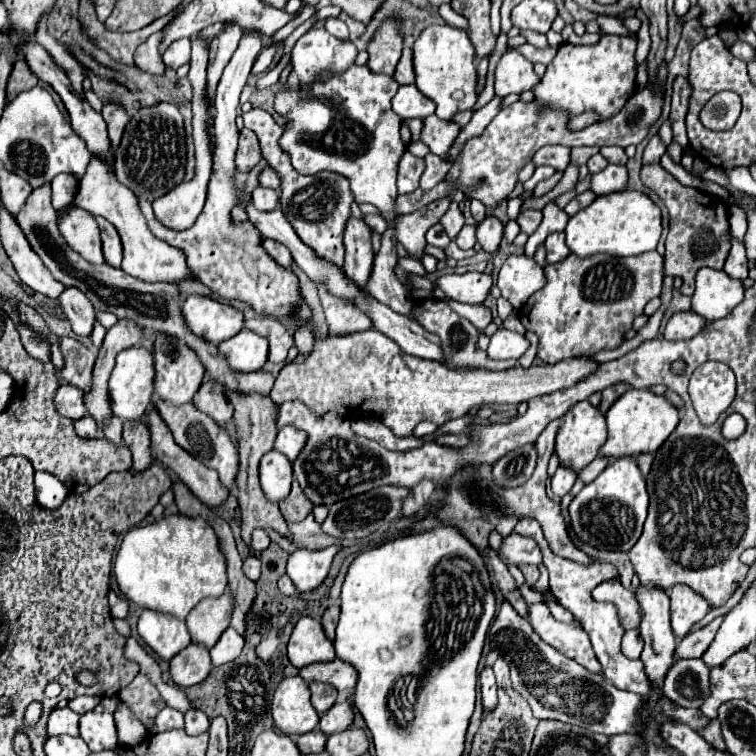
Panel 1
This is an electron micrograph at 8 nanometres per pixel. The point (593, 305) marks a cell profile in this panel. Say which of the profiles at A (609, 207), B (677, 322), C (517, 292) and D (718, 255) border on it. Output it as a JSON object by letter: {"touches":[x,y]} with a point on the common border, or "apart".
{"A":{"touches":[611,255]},"B":"apart","C":{"touches":[536,291]},"D":{"touches":[663,266]}}

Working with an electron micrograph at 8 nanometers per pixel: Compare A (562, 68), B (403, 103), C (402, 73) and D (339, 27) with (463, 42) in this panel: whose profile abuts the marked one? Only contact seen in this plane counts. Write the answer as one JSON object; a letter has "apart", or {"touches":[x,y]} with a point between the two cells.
{"A":"apart","B":{"touches":[426,96]},"C":{"touches":[412,65]},"D":"apart"}

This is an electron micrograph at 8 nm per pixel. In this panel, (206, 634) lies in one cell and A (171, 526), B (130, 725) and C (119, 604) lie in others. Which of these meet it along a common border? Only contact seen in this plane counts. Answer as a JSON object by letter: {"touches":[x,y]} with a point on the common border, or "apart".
{"A":{"touches":[201,599]},"B":"apart","C":"apart"}

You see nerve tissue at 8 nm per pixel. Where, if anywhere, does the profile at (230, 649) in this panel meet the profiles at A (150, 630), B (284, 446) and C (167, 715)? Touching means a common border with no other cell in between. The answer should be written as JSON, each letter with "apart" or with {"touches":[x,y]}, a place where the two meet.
{"A":"apart","B":"apart","C":"apart"}

